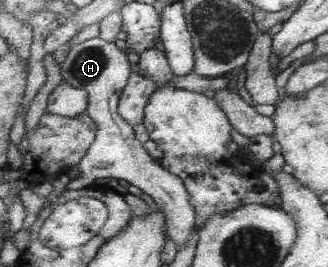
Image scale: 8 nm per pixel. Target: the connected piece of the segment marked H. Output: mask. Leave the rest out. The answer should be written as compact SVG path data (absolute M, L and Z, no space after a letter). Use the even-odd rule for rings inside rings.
M101 36L95 39L79 40L76 46L72 47L66 62L61 67L62 79L69 81L71 85L84 89L89 93L90 109L87 114L95 120L98 125L98 136L94 145L90 148L87 155L80 161L78 169L80 176L66 182L64 190L77 190L81 188L94 187L93 181L98 178L111 178L114 181L124 179L142 191L148 194L167 216L166 233L173 239L177 250L183 248L194 235L196 226L196 210L190 202L190 195L186 185L178 175L163 167L162 162L155 162L155 158L147 152L141 141L135 137L135 129L126 122L118 112L120 100L123 92L130 82L131 64L129 64L129 55L119 49L114 42L105 41Z

